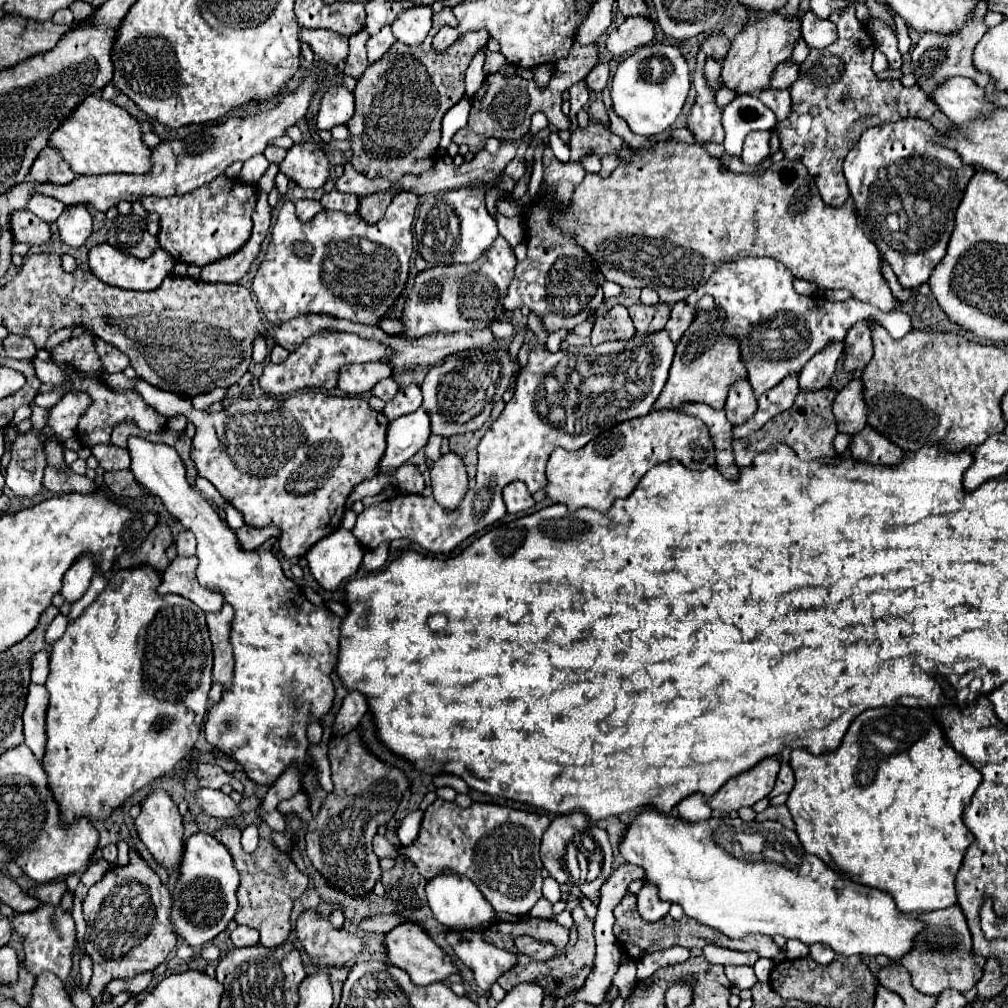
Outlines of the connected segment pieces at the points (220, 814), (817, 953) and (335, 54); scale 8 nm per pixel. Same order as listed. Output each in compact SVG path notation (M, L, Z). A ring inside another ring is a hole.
M197 788L193 802L201 806L203 812L215 818L235 818L239 816L237 804L233 802L231 796L223 794L221 790L211 790L211 788Z
M813 944L809 946L809 950L811 950L809 956L819 964L831 964L837 958L837 952L825 944Z
M301 28L301 42L307 42L321 60L333 66L343 62L349 52L349 38L337 36L335 32L329 32L325 28Z

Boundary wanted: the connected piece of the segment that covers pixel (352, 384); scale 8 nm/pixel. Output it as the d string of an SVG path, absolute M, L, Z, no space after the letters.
M385 362L351 364L349 368L345 368L345 372L341 372L339 388L351 396L363 394L363 392L369 392L383 378L389 378L391 372L393 372L393 368Z

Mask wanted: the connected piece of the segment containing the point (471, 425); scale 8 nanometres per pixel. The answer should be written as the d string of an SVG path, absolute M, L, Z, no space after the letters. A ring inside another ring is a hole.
M497 348L473 350L461 356L449 356L443 364L437 364L429 370L421 384L423 392L423 410L431 420L431 434L449 438L453 434L465 434L479 430L497 400L509 388L509 378L519 364L509 360L509 352Z

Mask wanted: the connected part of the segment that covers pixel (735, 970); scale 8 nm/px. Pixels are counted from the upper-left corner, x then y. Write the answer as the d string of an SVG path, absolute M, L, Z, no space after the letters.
M726 966L724 972L730 982L739 990L753 988L759 982L751 966Z

